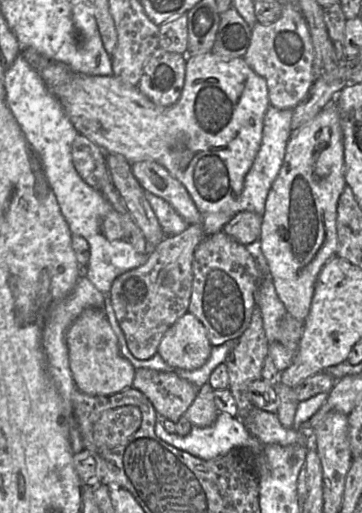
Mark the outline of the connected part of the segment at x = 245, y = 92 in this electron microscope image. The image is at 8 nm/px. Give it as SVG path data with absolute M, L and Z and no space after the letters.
M33 48L24 49L22 55L58 99L79 133L105 152L122 155L131 164L154 161L165 167L192 197L202 216L206 236L223 232L225 225L234 217L233 203L242 193L245 176L260 149L264 117L270 106L266 80L256 74L243 57L222 60L213 52L187 56L185 82L179 100L172 106L161 107L142 94L138 87L126 84L114 75L79 73Z

